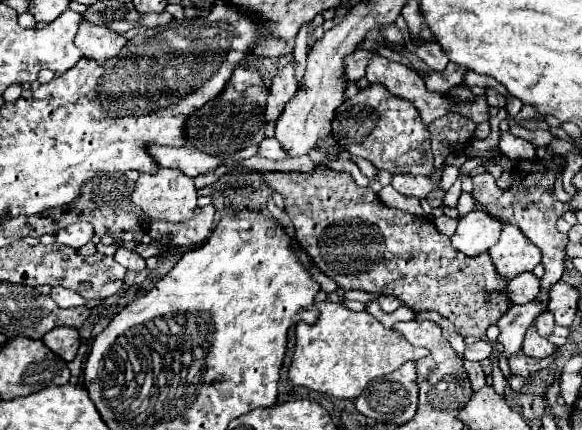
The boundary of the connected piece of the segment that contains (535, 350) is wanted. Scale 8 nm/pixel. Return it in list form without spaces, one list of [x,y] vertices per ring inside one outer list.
[[[531,326],[525,334],[521,351],[529,357],[545,359],[545,357],[551,357],[557,351],[557,347],[553,343],[549,343],[545,337],[541,337],[535,326]]]

